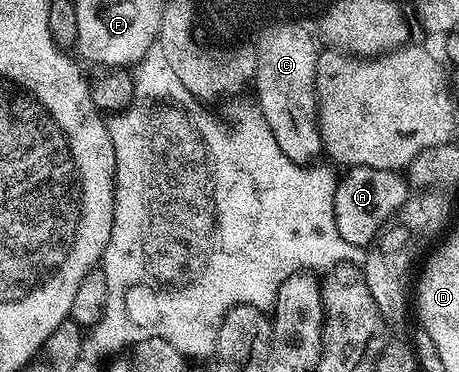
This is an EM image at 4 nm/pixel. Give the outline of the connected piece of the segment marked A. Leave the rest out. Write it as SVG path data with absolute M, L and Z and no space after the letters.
M351 166L339 177L334 193L336 228L348 244L366 248L378 233L397 215L406 202L408 183L397 170L377 170L367 166Z

